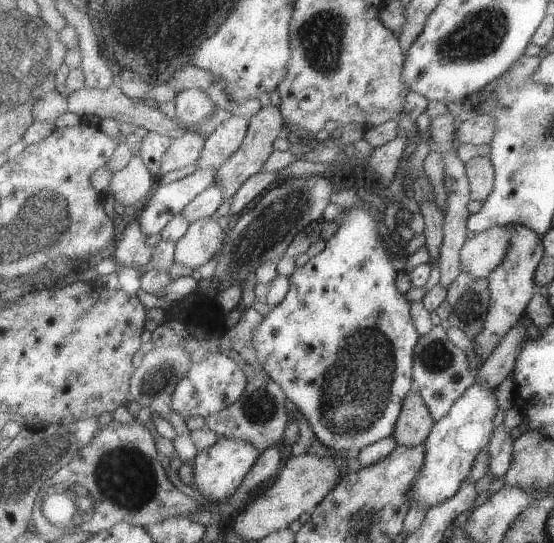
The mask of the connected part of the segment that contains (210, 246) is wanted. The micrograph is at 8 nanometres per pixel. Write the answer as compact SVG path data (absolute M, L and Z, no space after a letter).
M203 218L189 225L187 234L179 240L174 262L194 270L221 252L225 246L228 230L223 230L213 218Z

